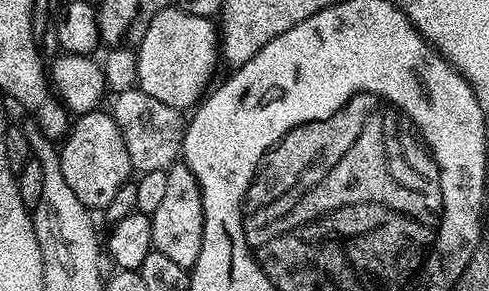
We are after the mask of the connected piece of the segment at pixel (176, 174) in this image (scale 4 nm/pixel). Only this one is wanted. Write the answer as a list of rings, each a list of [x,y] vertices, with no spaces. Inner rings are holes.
[[[182,162],[171,164],[164,179],[166,179],[166,185],[162,188],[162,197],[159,198],[158,205],[150,216],[153,250],[172,258],[177,266],[189,270],[193,268],[196,258],[200,258],[204,230],[202,191],[192,170]]]

